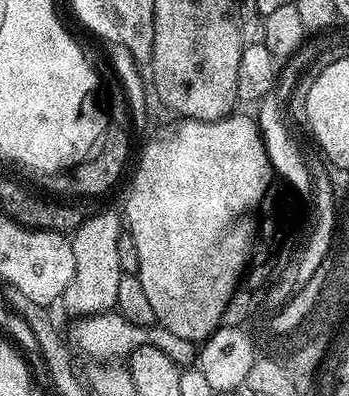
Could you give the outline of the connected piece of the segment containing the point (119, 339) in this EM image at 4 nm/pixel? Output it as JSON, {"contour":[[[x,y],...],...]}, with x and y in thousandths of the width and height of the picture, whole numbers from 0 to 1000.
{"contour":[[[330,783],[215,806],[192,831],[192,856],[206,874],[215,871],[241,896],[269,909],[327,909],[315,914],[332,914],[341,912],[332,907],[358,907],[372,889],[418,866],[487,894],[499,914],[519,929],[542,927],[567,899],[567,879],[553,861],[516,854],[456,818],[427,828],[387,823]]]}

